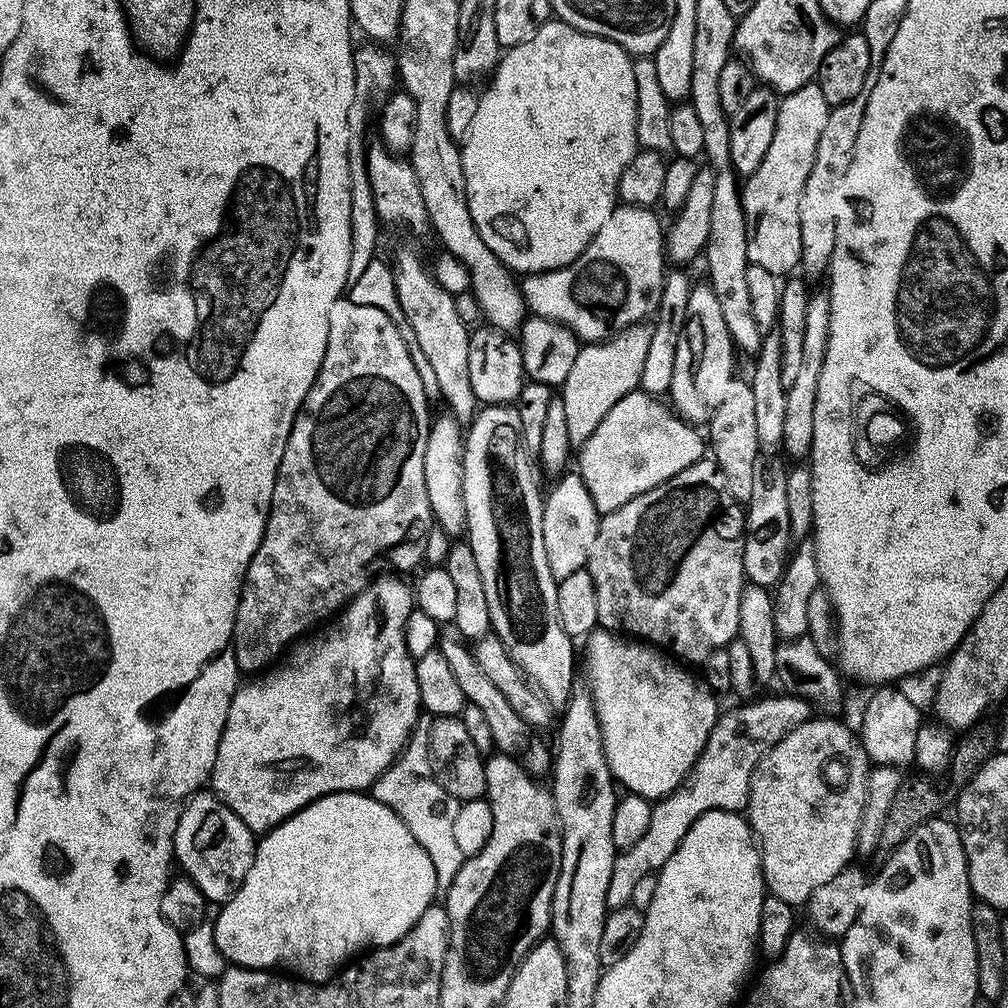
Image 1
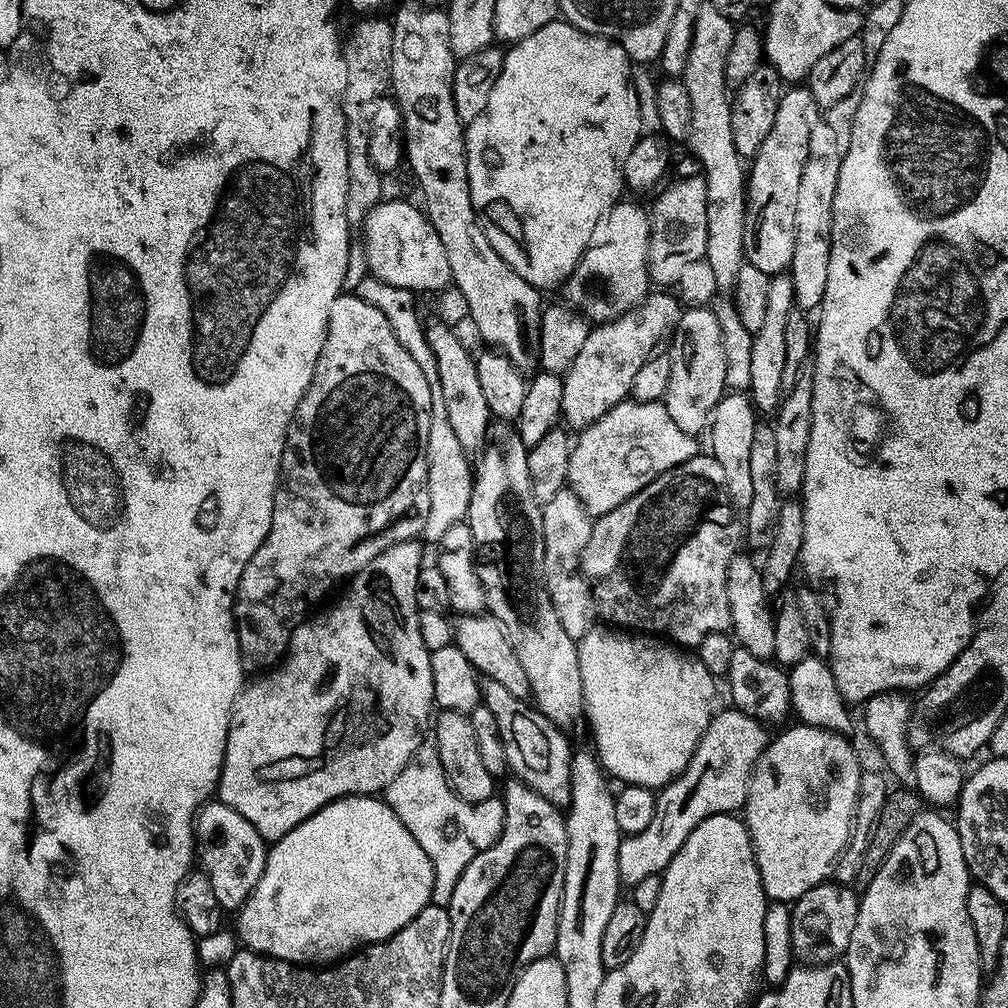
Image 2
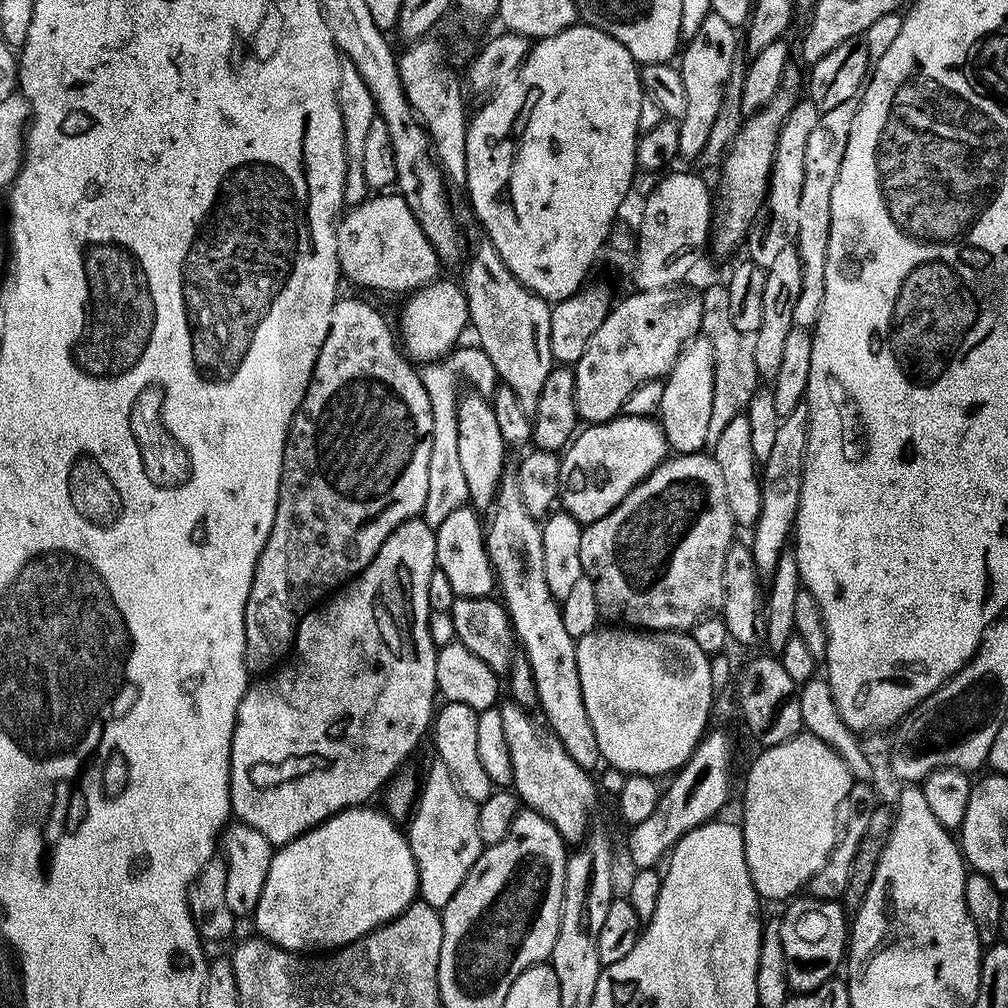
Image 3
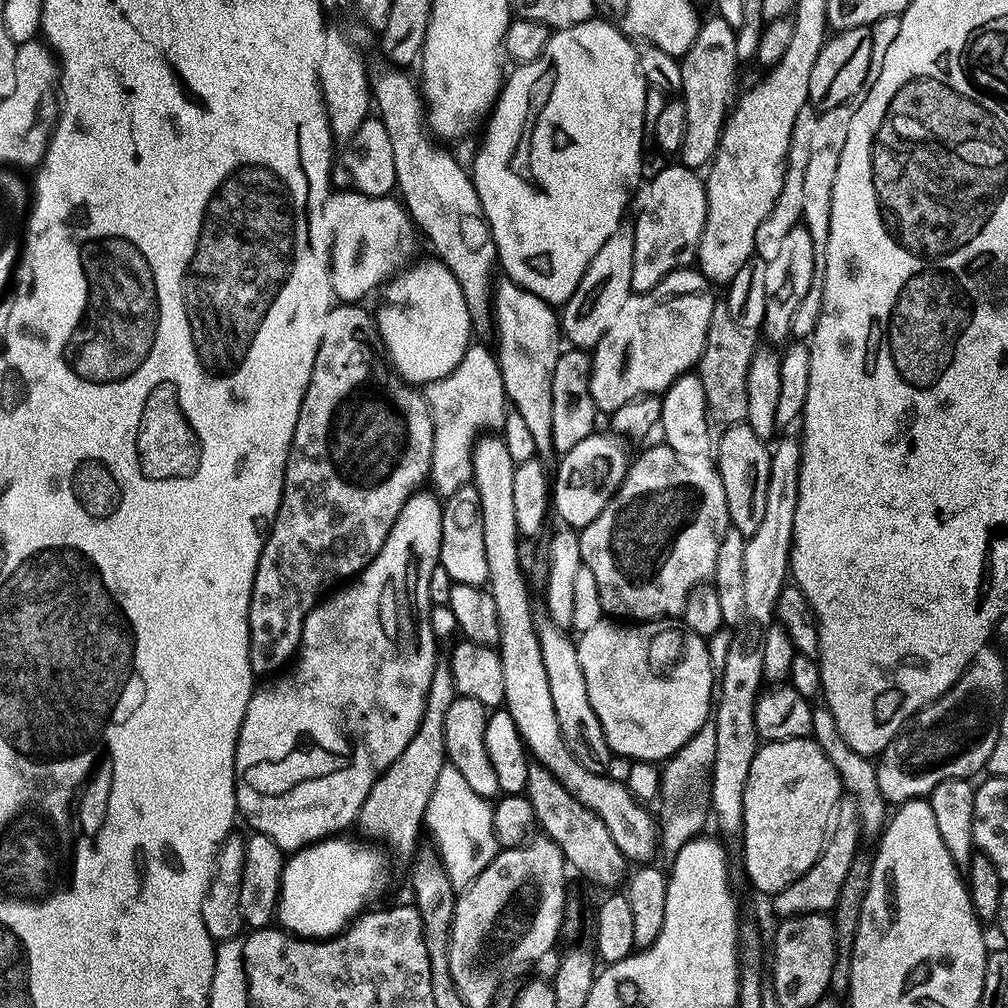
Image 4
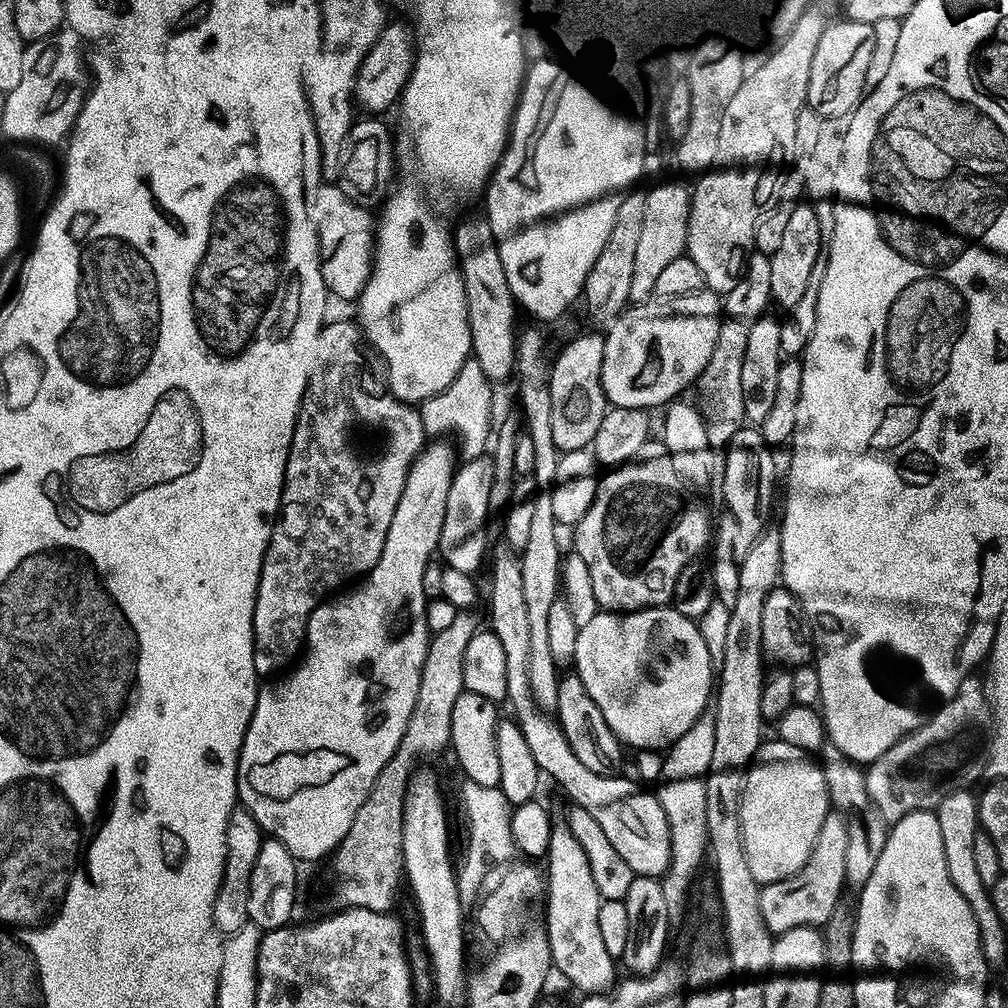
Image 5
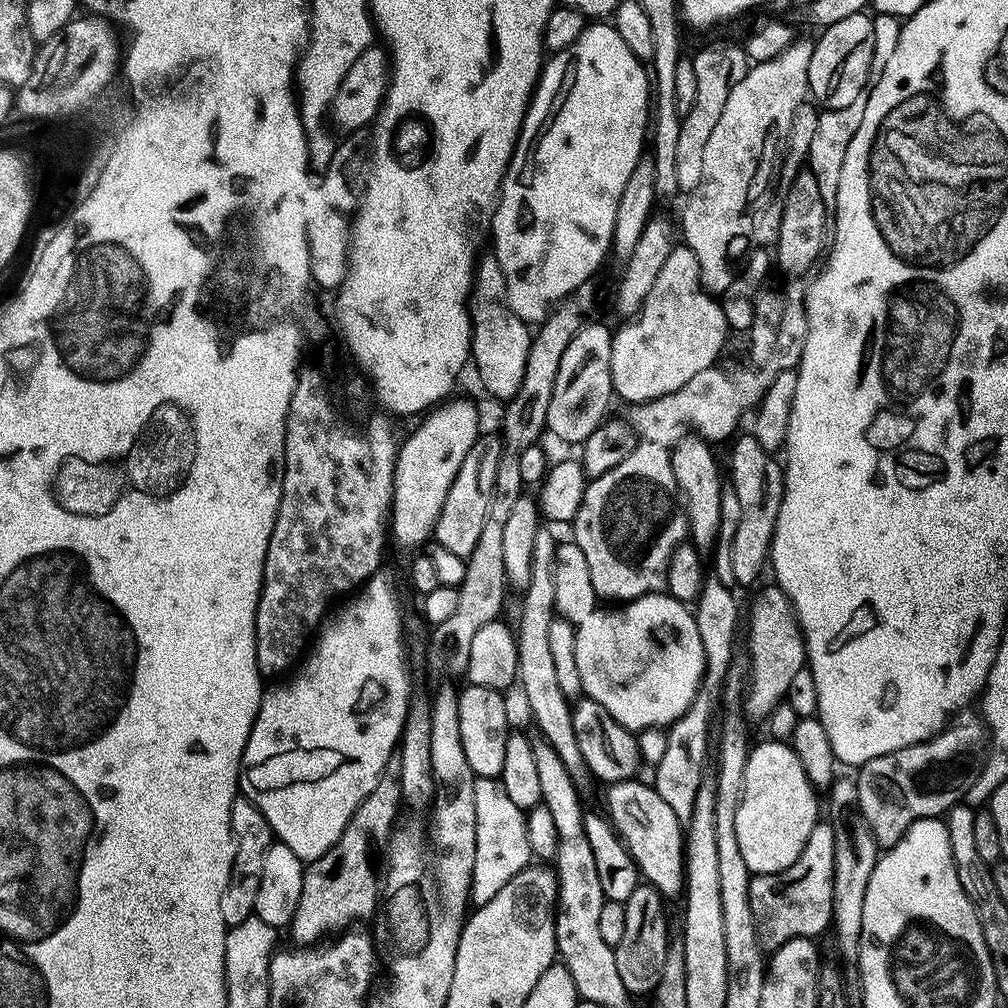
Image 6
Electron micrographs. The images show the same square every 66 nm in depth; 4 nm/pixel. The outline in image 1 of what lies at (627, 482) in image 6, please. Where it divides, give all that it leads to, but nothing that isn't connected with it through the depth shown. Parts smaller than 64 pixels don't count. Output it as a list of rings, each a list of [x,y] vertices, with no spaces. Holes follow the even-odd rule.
[[[705,458],[694,466],[686,466],[686,470],[674,474],[674,478],[646,490],[646,494],[638,494],[638,498],[626,502],[626,506],[601,515],[598,538],[594,538],[594,550],[590,550],[587,567],[590,578],[594,582],[594,594],[598,598],[597,625],[610,632],[627,634],[629,637],[645,641],[671,654],[677,661],[687,662],[689,665],[696,664],[692,666],[703,665],[704,660],[710,658],[714,650],[727,648],[740,635],[739,607],[746,587],[744,563],[742,562],[744,514],[745,509],[741,501],[734,499],[730,494],[726,478],[720,472],[720,467],[717,466],[715,459]]]

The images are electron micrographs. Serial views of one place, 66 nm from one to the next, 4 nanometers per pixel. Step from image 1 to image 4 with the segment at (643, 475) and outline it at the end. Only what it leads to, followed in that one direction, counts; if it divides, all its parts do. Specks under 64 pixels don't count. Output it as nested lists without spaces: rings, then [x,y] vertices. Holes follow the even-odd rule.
[[[593,434],[582,438],[574,450],[563,453],[559,457],[560,465],[554,472],[554,483],[550,488],[550,504],[558,515],[564,519],[563,523],[573,530],[586,527],[606,506],[606,502],[616,488],[623,482],[628,472],[630,456],[624,453],[624,448],[615,435],[599,436]]]

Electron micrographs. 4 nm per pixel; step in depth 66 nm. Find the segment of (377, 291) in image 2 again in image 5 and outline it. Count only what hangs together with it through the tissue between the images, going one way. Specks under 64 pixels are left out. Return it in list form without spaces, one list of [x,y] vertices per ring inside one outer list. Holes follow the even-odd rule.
[[[474,358],[463,364],[454,382],[444,391],[421,401],[418,411],[422,418],[425,435],[438,438],[440,434],[456,434],[461,441],[459,451],[465,459],[483,455],[486,444],[490,442],[492,425],[490,426],[490,410],[492,408],[492,382],[482,372],[482,368]]]

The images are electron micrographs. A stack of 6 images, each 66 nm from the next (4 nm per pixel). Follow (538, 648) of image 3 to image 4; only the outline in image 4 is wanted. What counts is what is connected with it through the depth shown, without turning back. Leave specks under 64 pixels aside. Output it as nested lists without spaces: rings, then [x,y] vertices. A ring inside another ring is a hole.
[[[544,622],[538,628],[542,662],[546,668],[546,682],[550,684],[550,698],[554,700],[554,714],[558,714],[558,726],[562,730],[562,738],[574,754],[574,758],[586,770],[601,774],[609,771],[614,753],[606,742],[606,734],[602,730],[602,722],[598,722],[598,714],[594,714],[594,706],[590,706],[590,694],[586,694],[586,678],[582,674],[580,659],[576,653],[576,644],[568,641],[563,631],[551,622]]]

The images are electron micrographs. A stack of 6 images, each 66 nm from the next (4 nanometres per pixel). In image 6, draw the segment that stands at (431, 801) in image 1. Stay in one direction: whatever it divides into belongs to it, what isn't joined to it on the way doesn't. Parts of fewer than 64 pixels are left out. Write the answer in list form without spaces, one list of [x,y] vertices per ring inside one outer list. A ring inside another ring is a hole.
[[[477,779],[474,802],[477,803],[477,853],[470,900],[473,905],[479,906],[490,902],[516,874],[530,864],[534,845],[528,837],[526,812],[513,803],[499,779]]]

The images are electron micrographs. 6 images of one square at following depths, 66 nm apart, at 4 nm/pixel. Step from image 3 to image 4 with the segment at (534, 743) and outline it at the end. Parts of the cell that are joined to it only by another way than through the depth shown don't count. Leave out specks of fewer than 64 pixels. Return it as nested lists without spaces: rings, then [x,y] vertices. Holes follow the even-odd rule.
[[[532,762],[528,766],[528,784],[526,789],[528,800],[536,815],[535,823],[540,824],[539,831],[553,840],[564,855],[565,861],[578,871],[593,876],[604,890],[616,890],[625,883],[630,872],[629,861],[625,860],[622,850],[614,846],[614,838],[610,838],[610,830],[606,830],[606,822],[598,818],[594,810],[590,810],[578,800],[540,763]]]

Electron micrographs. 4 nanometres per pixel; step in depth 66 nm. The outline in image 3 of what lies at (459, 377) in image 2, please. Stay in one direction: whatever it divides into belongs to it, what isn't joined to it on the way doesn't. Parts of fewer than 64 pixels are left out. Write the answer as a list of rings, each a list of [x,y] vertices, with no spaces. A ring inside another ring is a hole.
[[[476,391],[466,392],[457,399],[459,461],[462,462],[466,486],[469,487],[469,501],[477,509],[488,510],[493,507],[496,494],[500,490],[500,482],[506,476],[504,472],[506,445],[491,403]]]

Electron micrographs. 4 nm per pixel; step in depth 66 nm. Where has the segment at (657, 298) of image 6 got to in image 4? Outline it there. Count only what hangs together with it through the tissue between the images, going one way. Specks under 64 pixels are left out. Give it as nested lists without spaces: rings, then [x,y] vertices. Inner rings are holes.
[[[689,266],[672,272],[658,286],[649,292],[632,294],[623,303],[615,321],[601,336],[601,340],[591,349],[592,372],[588,375],[590,394],[601,413],[611,414],[620,406],[644,396],[660,396],[679,376],[691,373],[697,367],[703,348],[706,346],[707,328],[710,326],[711,311],[717,297],[712,296],[713,285],[704,273]]]

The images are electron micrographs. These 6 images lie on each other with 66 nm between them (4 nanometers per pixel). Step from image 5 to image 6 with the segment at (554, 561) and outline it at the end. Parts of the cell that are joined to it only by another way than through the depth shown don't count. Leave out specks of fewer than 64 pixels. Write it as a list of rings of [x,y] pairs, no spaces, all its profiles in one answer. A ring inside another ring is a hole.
[[[542,526],[534,536],[534,553],[531,563],[530,582],[523,589],[522,610],[520,620],[516,625],[517,646],[517,679],[524,686],[524,696],[531,714],[539,730],[544,734],[543,739],[553,747],[557,756],[562,760],[564,768],[575,782],[589,775],[585,759],[578,749],[574,735],[572,706],[569,699],[562,694],[558,678],[555,675],[555,665],[548,645],[548,630],[550,622],[556,616],[554,602],[553,562],[556,553],[557,539],[553,538],[549,527]]]

